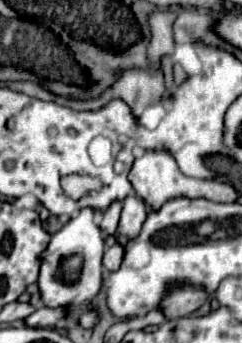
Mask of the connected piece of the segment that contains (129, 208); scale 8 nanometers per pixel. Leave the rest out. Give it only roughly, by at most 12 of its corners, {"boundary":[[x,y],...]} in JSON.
{"boundary":[[137,196],[123,200],[117,244],[139,236],[147,218],[145,202]]}

